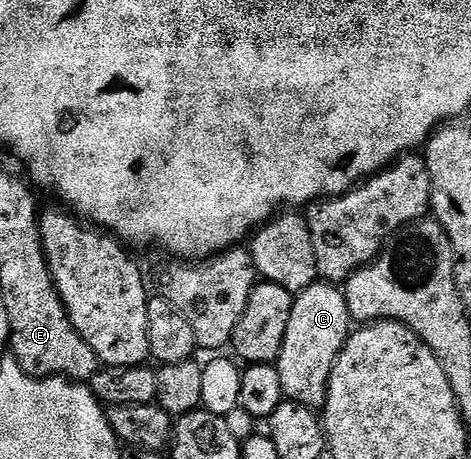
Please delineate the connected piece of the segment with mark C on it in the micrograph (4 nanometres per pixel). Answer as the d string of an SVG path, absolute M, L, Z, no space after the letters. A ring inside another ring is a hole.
M317 282L295 293L290 310L290 326L286 326L286 338L275 362L287 399L307 408L323 409L334 362L353 328L354 321L346 306L346 298L337 285Z

